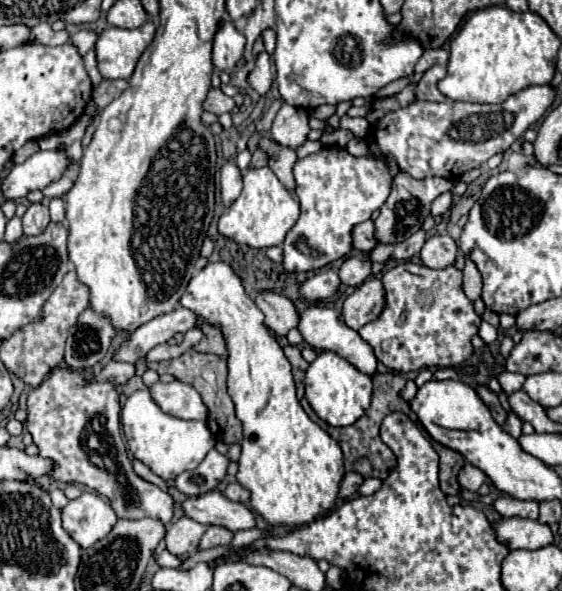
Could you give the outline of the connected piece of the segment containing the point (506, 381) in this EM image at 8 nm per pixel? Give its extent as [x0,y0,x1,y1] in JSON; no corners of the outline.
[498,371,526,393]

